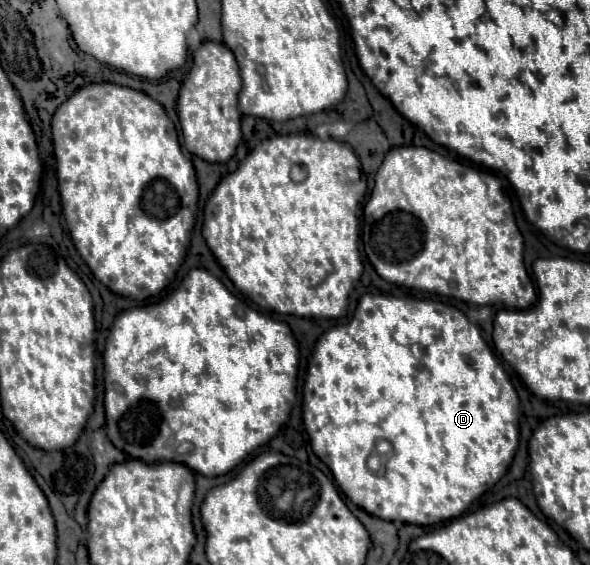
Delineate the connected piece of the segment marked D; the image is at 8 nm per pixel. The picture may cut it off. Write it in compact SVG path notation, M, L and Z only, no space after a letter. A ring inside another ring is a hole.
M365 294L357 305L357 311L353 313L353 321L332 327L317 342L315 353L309 363L307 379L303 383L305 429L311 437L311 447L315 455L331 469L335 483L355 505L387 521L415 523L421 526L431 526L442 521L445 523L453 517L466 513L479 495L483 495L489 487L493 487L503 477L515 455L519 443L519 423L517 423L519 397L508 377L497 355L494 355L493 350L481 339L479 329L457 307L445 305L441 301L425 301L412 297L397 298L388 294ZM379 439L387 439L393 445L393 457L389 459L389 465L385 465L383 473L371 473L371 469L367 467L367 457L371 455L373 445Z

